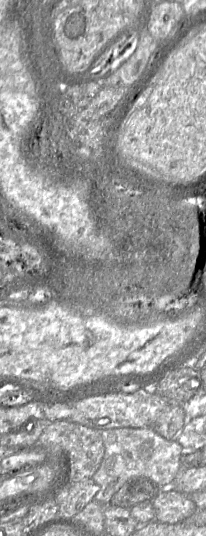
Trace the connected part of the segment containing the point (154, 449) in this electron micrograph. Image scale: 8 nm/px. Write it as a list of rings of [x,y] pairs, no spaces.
[[[151,427],[113,428],[102,430],[104,456],[92,479],[100,489],[94,500],[103,505],[110,505],[112,496],[132,477],[147,477],[159,486],[173,485],[180,470],[182,445],[177,440],[168,440]]]

